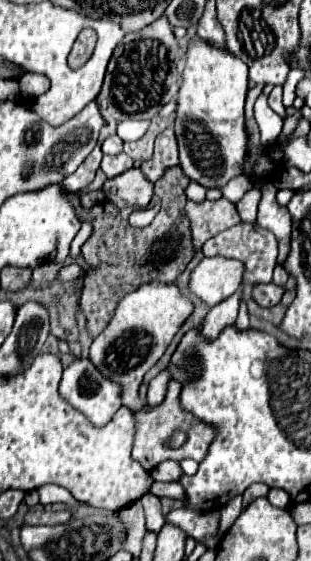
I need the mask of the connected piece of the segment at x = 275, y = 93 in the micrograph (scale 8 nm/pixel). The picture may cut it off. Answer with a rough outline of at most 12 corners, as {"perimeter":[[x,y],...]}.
{"perimeter":[[275,86],[269,94],[269,106],[281,118],[287,116],[281,104],[281,86]]}

